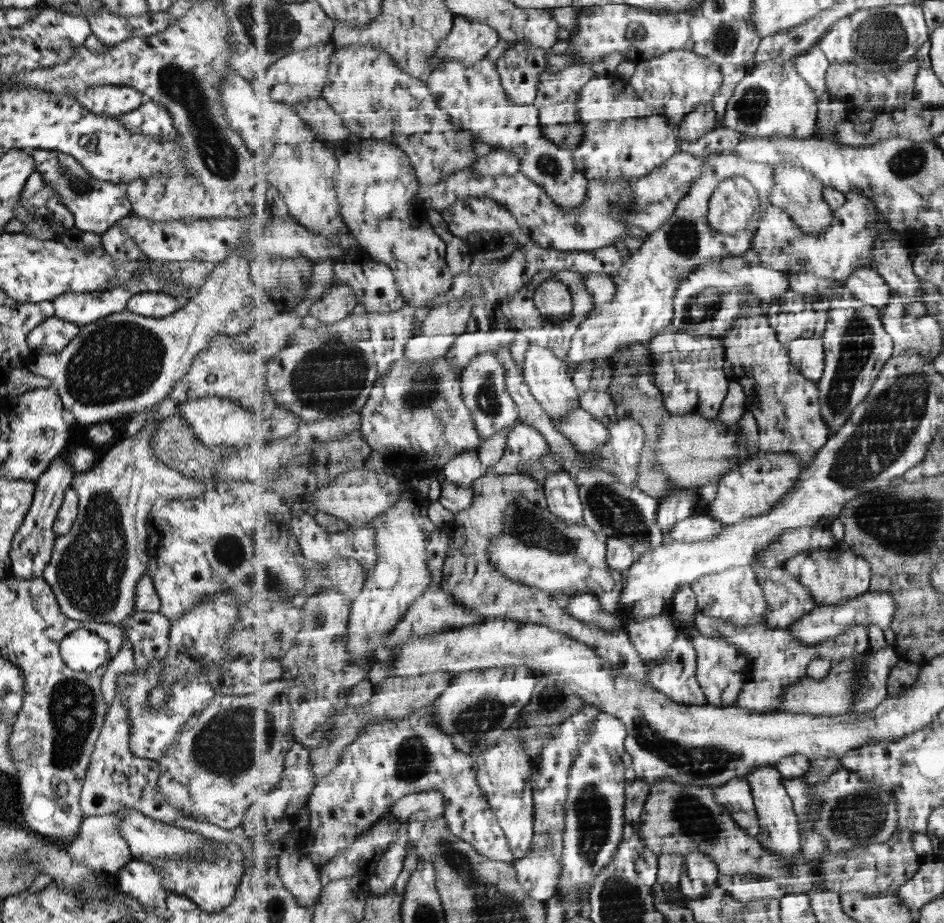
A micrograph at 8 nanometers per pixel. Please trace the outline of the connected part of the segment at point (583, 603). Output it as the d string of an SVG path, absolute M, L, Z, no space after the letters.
M579 593L574 597L565 607L565 610L574 618L585 622L585 624L598 624L600 627L607 628L610 631L624 627L624 618L621 614L605 612L596 595Z

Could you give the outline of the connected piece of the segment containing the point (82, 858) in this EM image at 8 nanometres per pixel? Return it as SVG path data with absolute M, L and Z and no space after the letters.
M109 813L104 816L84 816L75 840L66 845L66 852L76 862L82 862L92 868L94 872L107 875L111 878L126 863L133 860L128 844L117 832L118 818Z

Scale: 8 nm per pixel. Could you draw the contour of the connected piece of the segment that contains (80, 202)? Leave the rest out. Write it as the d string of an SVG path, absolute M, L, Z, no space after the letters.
M33 148L26 150L27 153L31 155L34 172L57 192L61 205L71 213L75 229L103 234L115 221L131 213L124 184L92 178L78 160L64 152Z

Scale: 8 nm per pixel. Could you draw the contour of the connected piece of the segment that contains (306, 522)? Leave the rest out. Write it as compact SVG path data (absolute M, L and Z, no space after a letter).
M307 512L293 517L293 528L295 528L295 536L299 536L299 544L301 544L304 557L309 560L314 560L322 568L325 568L325 563L331 562L333 558L344 557L346 559L355 559L363 569L371 572L371 569L377 565L377 539L375 527L368 523L367 526L351 526L344 531L327 532L324 523L317 520L317 516Z

